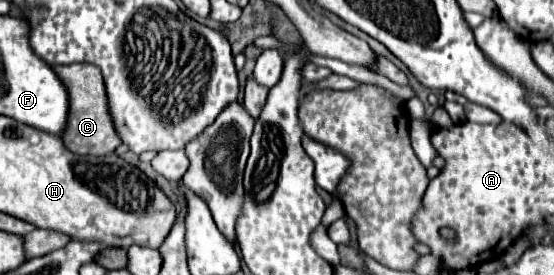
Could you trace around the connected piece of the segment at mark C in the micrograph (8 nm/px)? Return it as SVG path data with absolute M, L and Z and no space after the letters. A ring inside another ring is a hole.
M71 63L71 65L53 65L51 67L57 77L67 87L69 95L69 113L67 125L61 135L65 147L75 155L111 155L121 141L117 139L115 127L111 125L111 117L107 113L107 95L103 89L103 77L99 69L91 63Z

